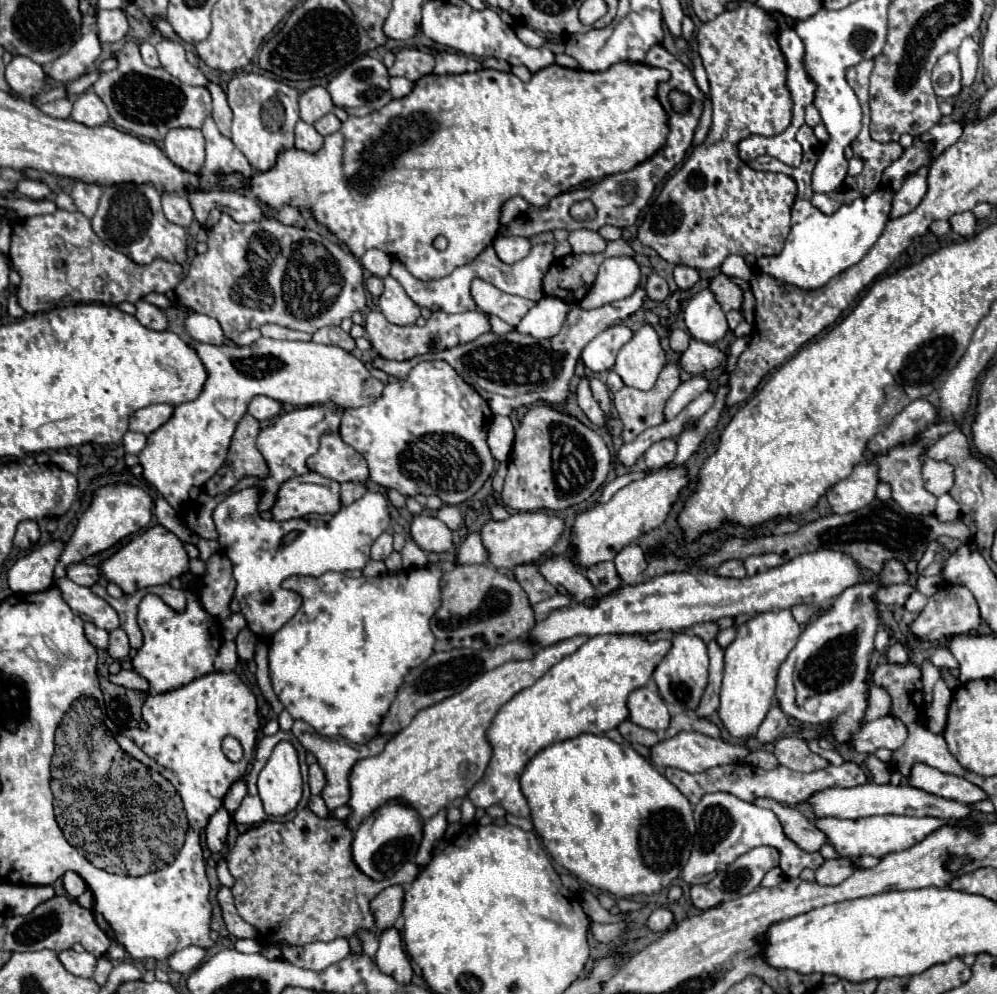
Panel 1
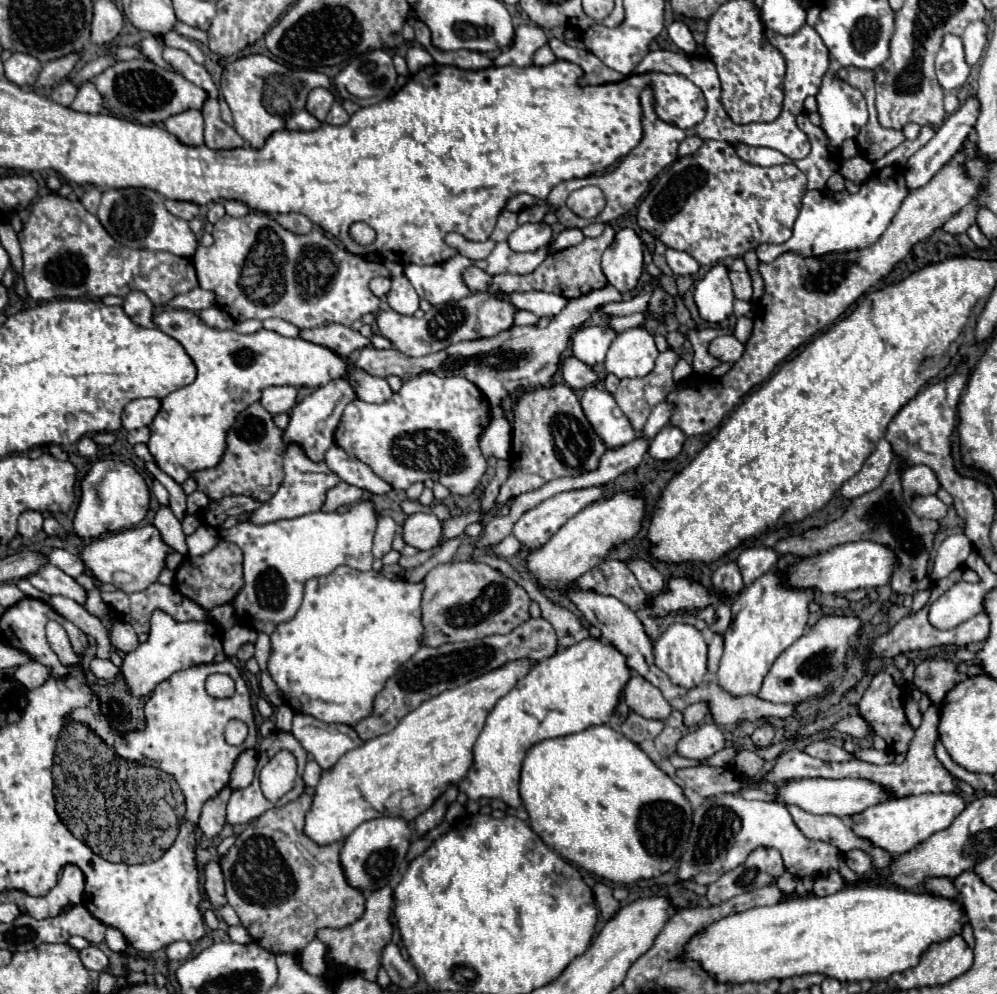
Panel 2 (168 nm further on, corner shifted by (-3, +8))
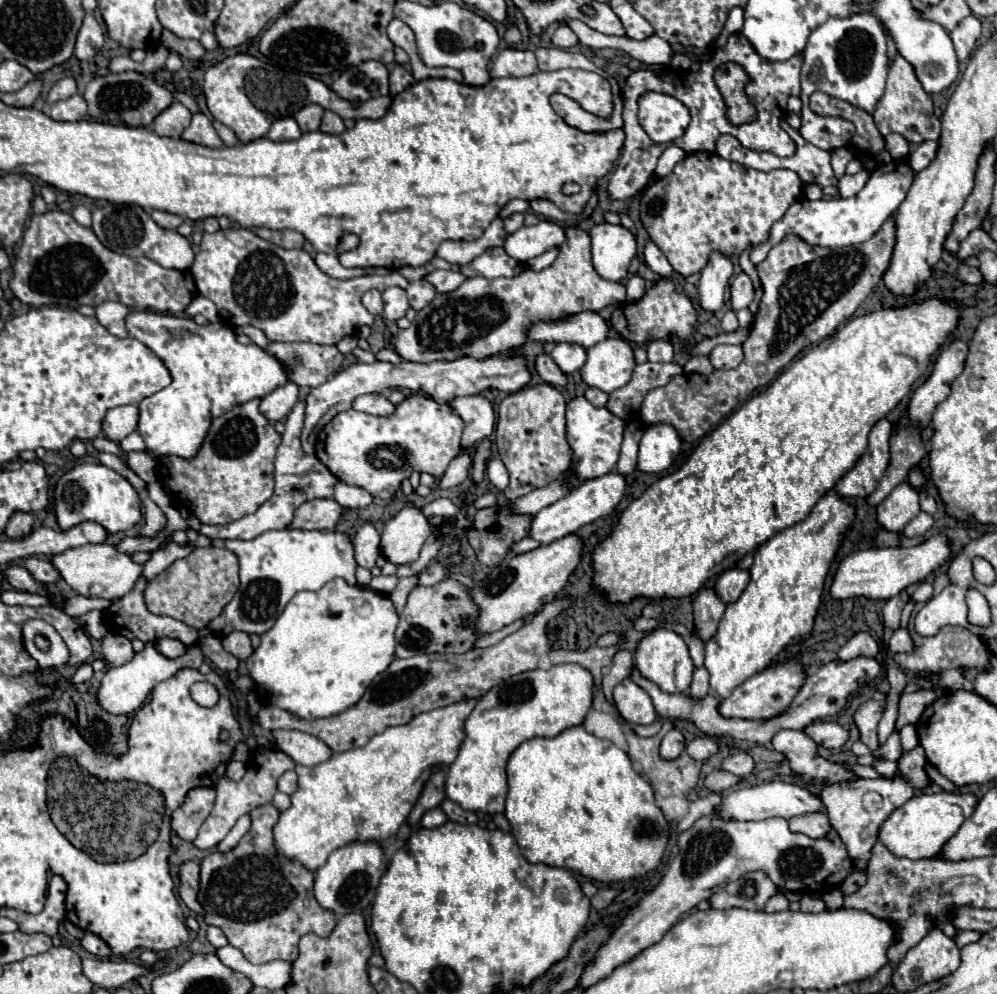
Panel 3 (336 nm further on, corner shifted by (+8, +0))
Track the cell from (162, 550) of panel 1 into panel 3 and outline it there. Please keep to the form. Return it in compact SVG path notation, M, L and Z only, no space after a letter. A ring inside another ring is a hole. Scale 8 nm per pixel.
M85 544L79 548L69 548L61 554L51 556L51 564L77 594L87 598L107 598L107 600L119 600L121 596L131 592L135 580L143 572L143 566L135 564L129 554L117 552L117 548L111 544Z

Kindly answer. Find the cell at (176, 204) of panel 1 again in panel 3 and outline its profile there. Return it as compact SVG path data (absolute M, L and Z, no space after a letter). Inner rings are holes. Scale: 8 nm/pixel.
M153 210L151 216L153 216L153 220L155 220L161 228L169 228L169 230L175 230L179 224L185 222L181 216L171 214L171 212L163 212L163 210Z

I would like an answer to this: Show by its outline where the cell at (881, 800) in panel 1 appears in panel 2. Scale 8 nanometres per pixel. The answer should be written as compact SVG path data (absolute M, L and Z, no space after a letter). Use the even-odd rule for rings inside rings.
M852 778L790 780L784 786L780 786L776 794L778 794L780 804L796 804L796 806L800 806L802 810L806 810L810 814L832 814L832 816L838 816L838 818L846 818L846 816L862 812L862 810L866 810L874 804L882 804L882 802L888 802L888 800L896 798L886 788L880 788L880 784L872 784L870 780L852 780Z

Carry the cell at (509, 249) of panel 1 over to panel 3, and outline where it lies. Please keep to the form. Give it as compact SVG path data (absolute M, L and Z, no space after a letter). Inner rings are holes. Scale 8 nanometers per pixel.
M539 220L533 226L523 226L517 232L509 234L505 240L505 252L521 262L527 262L551 248L557 248L565 242L565 232L561 226L549 220Z

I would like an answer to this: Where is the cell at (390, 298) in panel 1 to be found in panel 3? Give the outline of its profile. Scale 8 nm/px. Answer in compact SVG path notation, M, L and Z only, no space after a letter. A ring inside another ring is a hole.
M387 288L383 292L383 304L385 304L385 310L383 310L383 316L391 322L399 320L405 316L407 308L409 308L409 298L407 298L407 292L403 288Z

